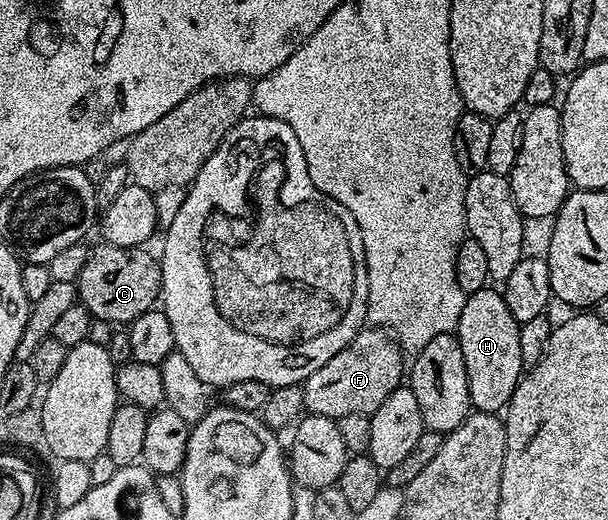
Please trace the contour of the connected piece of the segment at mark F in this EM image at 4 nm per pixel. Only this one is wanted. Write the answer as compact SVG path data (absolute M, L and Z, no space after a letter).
M374 325L364 326L362 331L355 334L353 341L349 341L349 345L345 345L345 349L337 353L337 357L329 357L329 361L325 361L325 365L321 365L317 373L303 380L301 386L304 408L310 414L336 421L343 421L346 415L371 416L379 408L381 401L385 401L385 397L389 397L389 393L393 393L404 382L405 359L403 363L403 358L405 358L405 352L390 331Z

